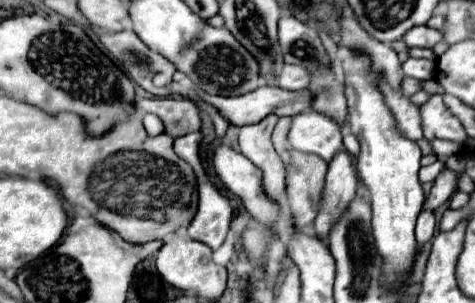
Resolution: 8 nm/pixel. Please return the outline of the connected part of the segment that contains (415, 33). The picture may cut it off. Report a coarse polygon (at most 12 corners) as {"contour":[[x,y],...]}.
{"contour":[[429,26],[411,28],[407,46],[433,48],[443,32]]}

